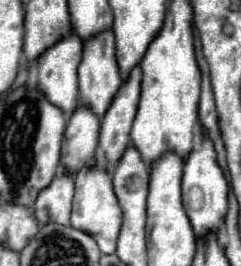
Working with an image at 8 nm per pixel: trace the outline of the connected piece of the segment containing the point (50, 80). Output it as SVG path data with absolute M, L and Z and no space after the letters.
M71 32L41 54L37 62L41 94L65 114L71 114L79 106L77 66L81 62L81 54L83 42Z

